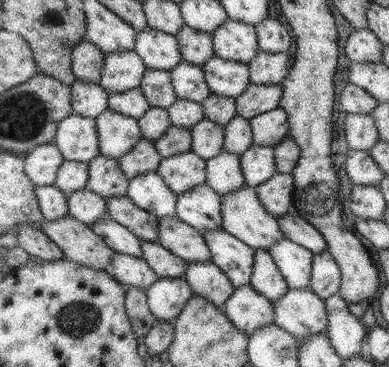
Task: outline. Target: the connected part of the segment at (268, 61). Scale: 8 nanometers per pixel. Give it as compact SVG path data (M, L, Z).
M259 49L257 56L248 64L250 83L254 84L281 84L290 72L286 52L267 53Z

